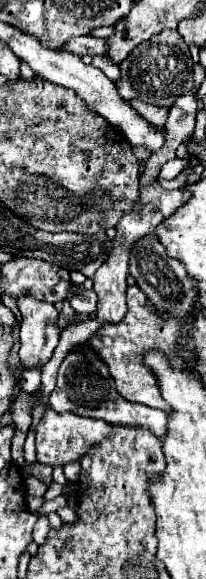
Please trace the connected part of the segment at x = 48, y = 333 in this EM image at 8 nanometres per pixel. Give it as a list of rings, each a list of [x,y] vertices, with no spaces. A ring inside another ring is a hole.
[[[20,295],[18,309],[22,313],[20,359],[24,367],[48,363],[62,331],[56,325],[60,311],[54,307],[54,303],[42,303],[32,295]]]

